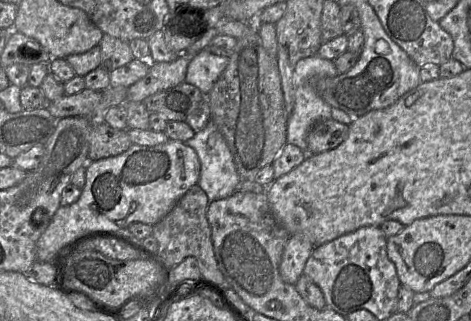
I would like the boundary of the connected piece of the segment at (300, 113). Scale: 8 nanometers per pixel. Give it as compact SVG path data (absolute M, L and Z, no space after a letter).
M314 55L301 59L294 70L294 94L295 104L290 114L287 127L287 143L296 145L303 151L308 150L307 133L311 125L320 119L333 118L347 126L353 122L354 118L345 111L330 106L323 98L317 93L314 88L314 81L323 77L334 77L338 75L338 70L335 66L334 60L329 60Z

